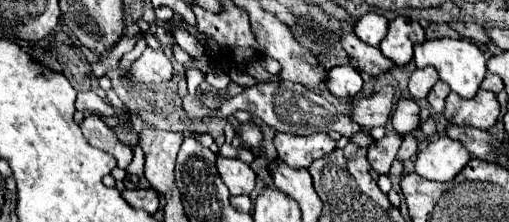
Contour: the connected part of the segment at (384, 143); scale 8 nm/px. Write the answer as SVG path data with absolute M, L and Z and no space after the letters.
M394 133L394 135L386 135L386 137L380 139L380 141L374 141L374 143L368 147L368 161L370 161L370 165L372 165L378 173L386 175L386 173L390 171L390 165L392 165L392 161L394 161L398 149L400 149L400 143L402 143L402 137L396 135L396 133Z

